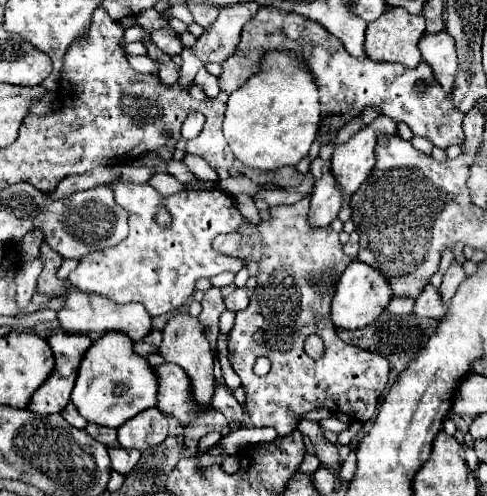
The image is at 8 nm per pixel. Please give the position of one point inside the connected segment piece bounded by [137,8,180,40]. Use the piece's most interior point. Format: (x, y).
(150, 19)

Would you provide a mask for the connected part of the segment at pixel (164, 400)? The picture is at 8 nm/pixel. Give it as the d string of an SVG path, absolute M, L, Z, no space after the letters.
M162 363L154 367L158 375L158 403L156 407L176 417L182 425L190 425L192 419L202 413L202 407L194 403L190 395L190 379L182 373L182 367L174 363Z

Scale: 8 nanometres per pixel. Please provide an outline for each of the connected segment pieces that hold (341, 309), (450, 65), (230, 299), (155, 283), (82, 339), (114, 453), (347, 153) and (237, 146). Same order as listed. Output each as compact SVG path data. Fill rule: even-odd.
M352 261L346 271L342 273L342 277L338 279L336 285L336 295L332 297L332 309L330 309L330 321L336 329L362 329L366 327L370 321L374 321L384 307L390 303L392 299L392 289L386 277L382 277L380 271L368 267L362 261Z
M442 31L436 35L424 35L418 47L422 51L424 61L430 65L436 81L442 85L446 93L450 93L454 85L454 75L458 69L454 39L450 39L450 35Z
M246 287L236 289L234 293L230 293L230 295L224 299L224 303L226 303L226 307L228 307L230 311L240 311L240 309L244 309L244 307L248 305L248 301L250 301L250 295L248 295L248 289L246 289Z
M116 183L114 197L122 209L128 211L128 237L116 247L94 251L80 259L80 265L68 279L82 291L106 297L114 303L142 303L152 317L164 315L182 307L194 293L196 281L214 277L224 271L238 273L244 259L228 257L212 249L212 241L220 233L232 233L248 219L238 211L234 197L220 189L212 191L182 191L162 197L148 183ZM158 205L166 205L174 221L162 229L156 225L154 215Z
M54 333L48 337L48 343L54 351L54 359L56 359L56 367L54 371L50 373L50 377L46 379L46 383L42 383L42 387L38 387L38 391L32 395L30 403L28 403L28 411L32 413L38 413L38 415L50 415L50 413L60 413L62 407L68 405L70 401L70 393L74 389L74 383L76 383L76 371L78 371L78 365L86 353L86 349L92 345L92 339L88 335L74 335L74 333Z
M120 447L120 449L110 449L110 459L112 459L114 471L126 477L136 467L140 453L138 451L126 451Z
M384 115L374 119L370 125L364 125L346 143L334 149L332 173L348 197L356 193L374 169L374 147L382 135L396 135L396 121Z
M272 51L266 55L262 73L250 77L240 89L230 93L226 105L226 119L224 119L224 135L230 143L232 153L240 159L246 167L262 169L262 171L276 171L280 167L296 167L302 157L308 155L310 145L316 139L318 125L320 125L320 103L318 103L318 87L314 85L312 75L304 69L304 63L294 57L294 53L278 53Z

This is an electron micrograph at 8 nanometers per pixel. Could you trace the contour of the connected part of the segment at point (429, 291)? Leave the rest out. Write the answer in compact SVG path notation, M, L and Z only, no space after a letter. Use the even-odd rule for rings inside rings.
M426 285L422 295L416 299L414 315L426 317L426 319L440 319L444 313L446 313L446 307L444 307L444 303L440 299L438 289L434 289L432 285Z

